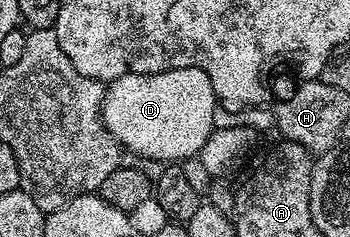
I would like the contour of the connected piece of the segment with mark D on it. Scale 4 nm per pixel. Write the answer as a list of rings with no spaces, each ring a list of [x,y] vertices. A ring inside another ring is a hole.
[[[173,68],[156,74],[124,74],[105,85],[100,111],[102,124],[119,145],[129,155],[131,152],[146,160],[181,162],[197,157],[216,127],[212,78],[199,68]]]

